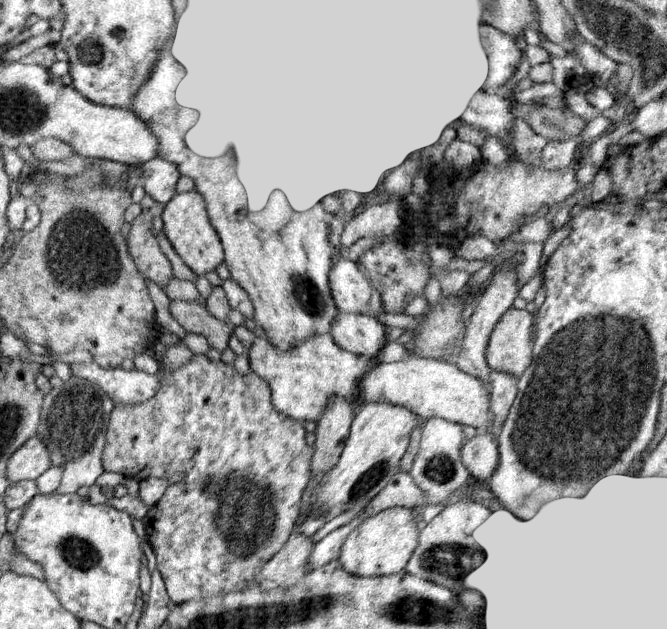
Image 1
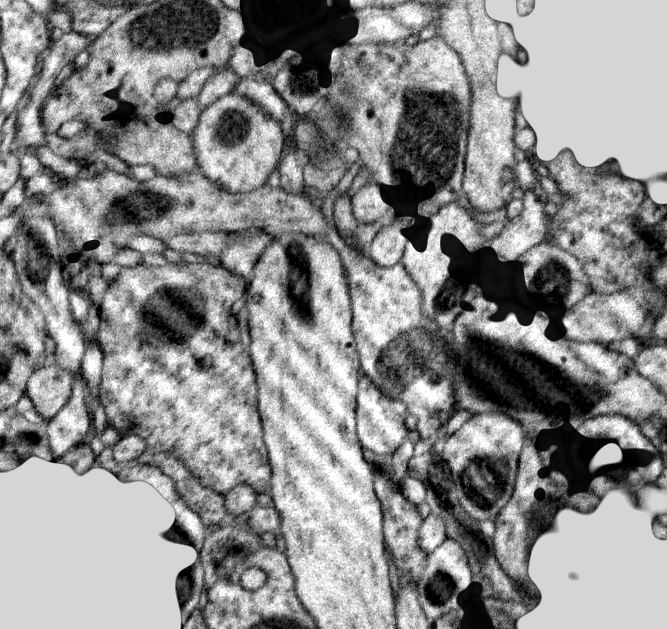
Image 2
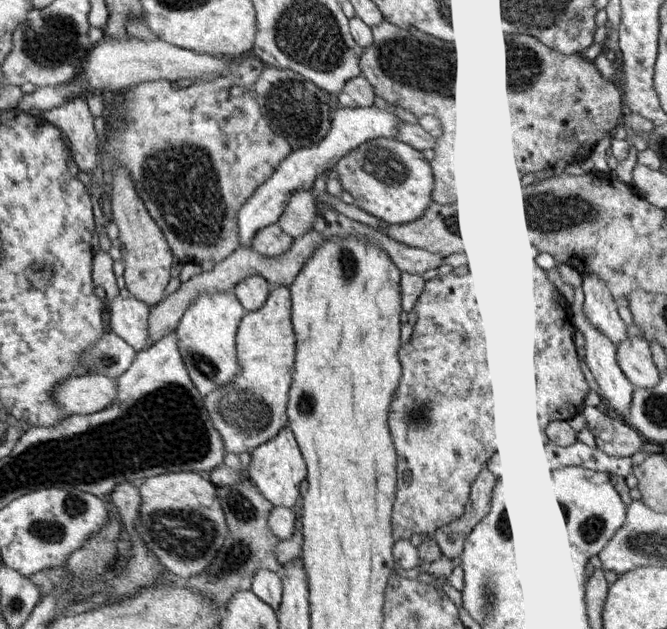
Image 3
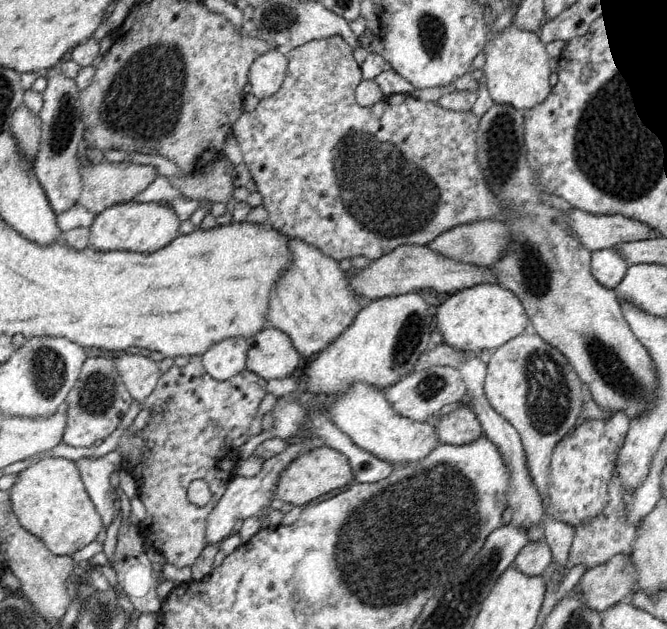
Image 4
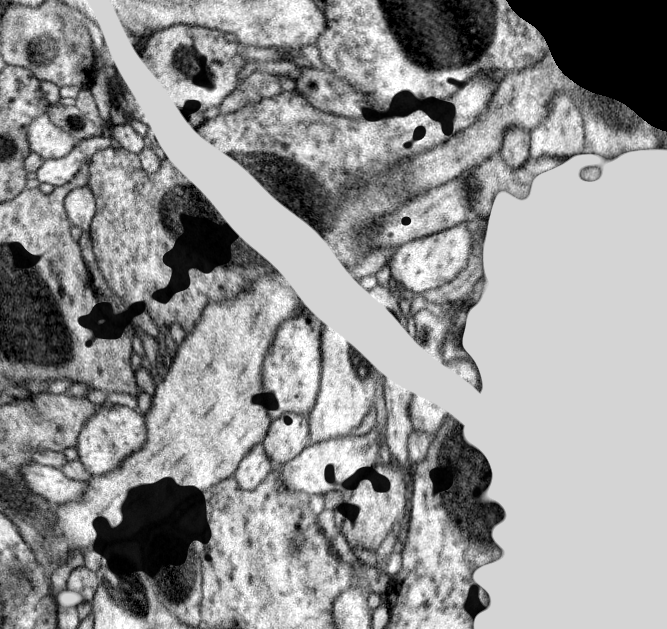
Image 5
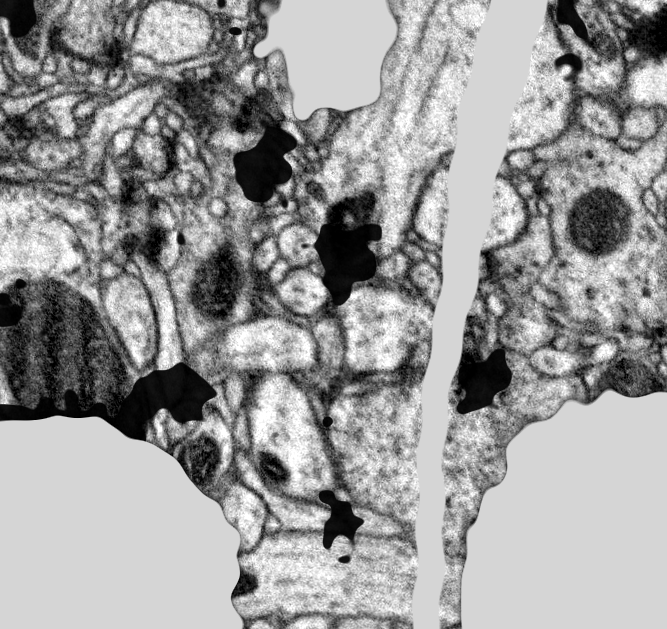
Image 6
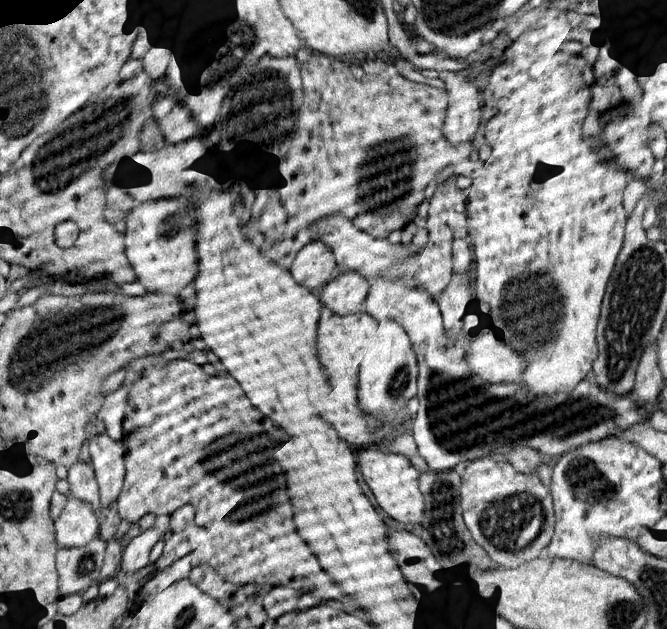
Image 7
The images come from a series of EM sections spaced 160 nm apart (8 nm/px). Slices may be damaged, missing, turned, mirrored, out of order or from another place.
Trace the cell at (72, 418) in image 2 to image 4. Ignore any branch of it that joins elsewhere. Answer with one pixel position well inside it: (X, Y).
(266, 76)

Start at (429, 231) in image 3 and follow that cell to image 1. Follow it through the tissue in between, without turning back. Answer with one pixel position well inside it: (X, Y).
(77, 287)

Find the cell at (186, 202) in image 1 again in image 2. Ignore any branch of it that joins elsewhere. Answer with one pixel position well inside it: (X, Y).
(235, 143)

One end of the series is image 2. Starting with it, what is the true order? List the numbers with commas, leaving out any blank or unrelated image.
2, 3, 7, 5, 4, 1, 6

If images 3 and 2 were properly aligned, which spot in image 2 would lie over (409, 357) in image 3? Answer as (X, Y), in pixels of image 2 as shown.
(241, 347)

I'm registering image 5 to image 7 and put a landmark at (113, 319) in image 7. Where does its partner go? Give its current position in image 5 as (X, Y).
(82, 366)

